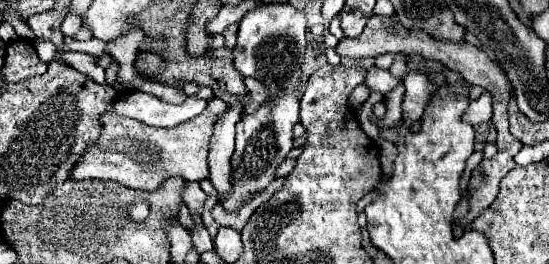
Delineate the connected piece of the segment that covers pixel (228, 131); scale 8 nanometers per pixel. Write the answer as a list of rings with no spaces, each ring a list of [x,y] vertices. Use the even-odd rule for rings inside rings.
[[[230,104],[228,110],[216,120],[210,140],[210,182],[218,192],[218,200],[232,190],[232,150],[234,150],[234,126],[240,120],[240,104]]]

